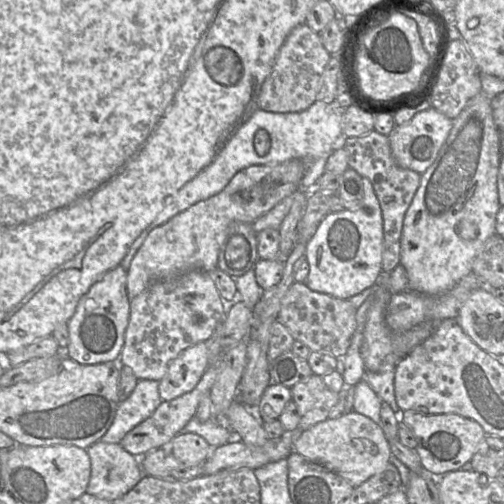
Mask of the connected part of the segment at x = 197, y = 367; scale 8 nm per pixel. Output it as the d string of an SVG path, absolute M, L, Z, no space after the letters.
M199 342L182 351L169 365L159 381L159 394L163 401L171 401L192 391L209 367L208 349Z

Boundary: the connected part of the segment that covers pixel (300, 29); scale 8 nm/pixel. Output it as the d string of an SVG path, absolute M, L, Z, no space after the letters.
M306 23L293 28L278 52L271 73L261 87L258 108L277 113L301 112L309 108L317 101L322 74L330 56L319 34Z

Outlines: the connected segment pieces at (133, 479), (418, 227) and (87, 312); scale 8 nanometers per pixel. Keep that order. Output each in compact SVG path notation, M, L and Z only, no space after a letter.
M98 441L87 448L91 476L86 493L103 499L117 499L143 478L141 458L126 451L120 443Z
M484 92L472 98L462 112L452 120L453 125L444 145L433 164L421 175L420 185L406 211L400 246L400 264L405 268L408 278L408 290L412 292L439 295L451 290L468 274L472 273L472 264L489 237L496 233L496 216L500 209L497 178L500 166L500 136L493 119L491 98Z
M117 265L111 270L109 270L107 273L105 273L98 281L96 281L89 290L80 298L75 313L73 316L67 321L68 326L68 332L69 332L69 344L67 348L61 348L65 349L65 354L69 358L77 361L81 364L99 364L99 363L105 363L105 362L118 362L120 358L121 351L124 347L124 341L125 341L125 332L129 323L129 317L130 317L130 299L128 297L127 293L127 271L124 270L121 266Z

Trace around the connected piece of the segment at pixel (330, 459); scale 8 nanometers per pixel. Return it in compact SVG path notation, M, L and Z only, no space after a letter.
M353 410L336 419L328 418L301 432L295 438L293 450L336 473L353 488L382 473L390 464L392 455L389 442L380 425Z

